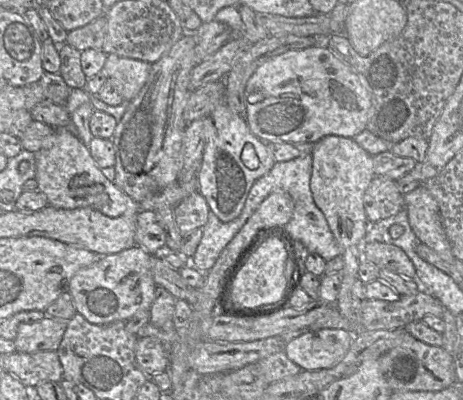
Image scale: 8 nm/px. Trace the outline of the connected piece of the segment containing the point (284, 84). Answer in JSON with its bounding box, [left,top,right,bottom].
[245,43,372,143]

